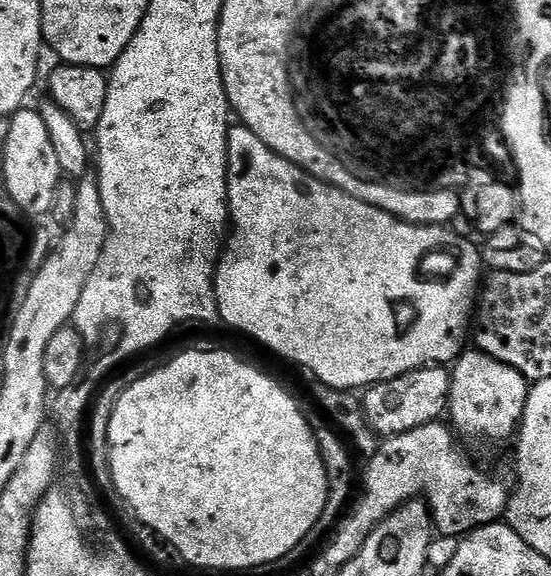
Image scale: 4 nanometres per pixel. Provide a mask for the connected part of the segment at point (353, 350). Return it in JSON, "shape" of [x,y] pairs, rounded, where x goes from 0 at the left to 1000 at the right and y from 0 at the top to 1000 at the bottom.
{"shape":[[[425,215],[412,241],[412,339],[416,340],[416,382],[419,403],[405,427],[399,453],[394,457],[390,500],[394,503],[394,540],[399,556],[410,557],[423,571],[461,585],[474,599],[483,599],[495,613],[563,641],[586,668],[610,675],[655,679],[690,661],[708,661],[724,651],[742,648],[748,641],[768,641],[773,634],[806,635],[837,618],[846,604],[844,576],[853,576],[855,552],[862,543],[862,524],[877,493],[877,439],[844,411],[820,405],[820,396],[804,391],[748,391],[726,384],[717,373],[688,359],[673,359],[644,339],[630,339],[606,321],[568,307],[535,283],[514,276],[463,227],[446,217]]]}

